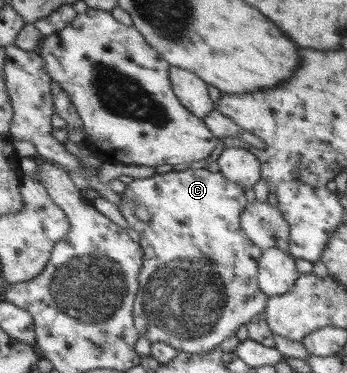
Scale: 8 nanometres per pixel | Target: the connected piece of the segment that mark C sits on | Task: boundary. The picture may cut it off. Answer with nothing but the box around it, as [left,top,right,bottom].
[117,168,267,354]

